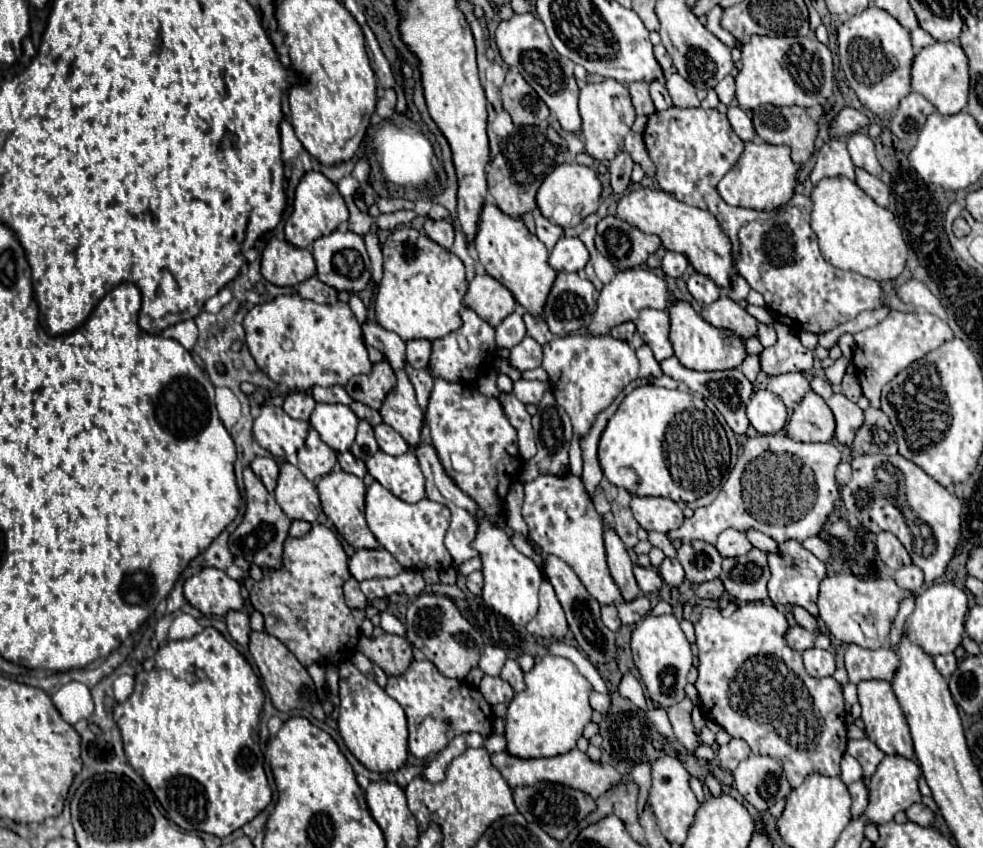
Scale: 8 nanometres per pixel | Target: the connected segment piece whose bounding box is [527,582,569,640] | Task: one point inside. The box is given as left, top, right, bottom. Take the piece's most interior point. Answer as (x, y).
(550, 622)

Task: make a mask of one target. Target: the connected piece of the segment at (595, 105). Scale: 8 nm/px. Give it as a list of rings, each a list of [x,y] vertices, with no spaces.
[[[607,78],[597,84],[587,84],[579,96],[579,112],[583,120],[583,142],[587,154],[599,162],[613,160],[623,150],[623,138],[629,134],[635,120],[635,110],[627,86],[613,78]]]

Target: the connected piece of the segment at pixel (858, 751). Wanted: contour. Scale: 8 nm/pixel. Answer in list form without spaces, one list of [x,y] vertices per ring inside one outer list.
[[[863,738],[863,740],[848,740],[847,742],[847,750],[849,750],[849,754],[859,760],[859,764],[861,764],[861,768],[863,768],[863,778],[865,780],[869,780],[871,776],[873,776],[873,772],[877,770],[877,766],[879,766],[879,762],[883,760],[883,752],[873,744],[873,742],[869,742],[867,738]]]

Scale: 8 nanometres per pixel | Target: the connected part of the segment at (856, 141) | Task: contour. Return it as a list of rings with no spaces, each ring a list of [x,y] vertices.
[[[861,132],[851,134],[847,140],[847,148],[855,166],[867,170],[873,176],[881,176],[881,164],[877,162],[875,146],[867,134],[861,134]]]

